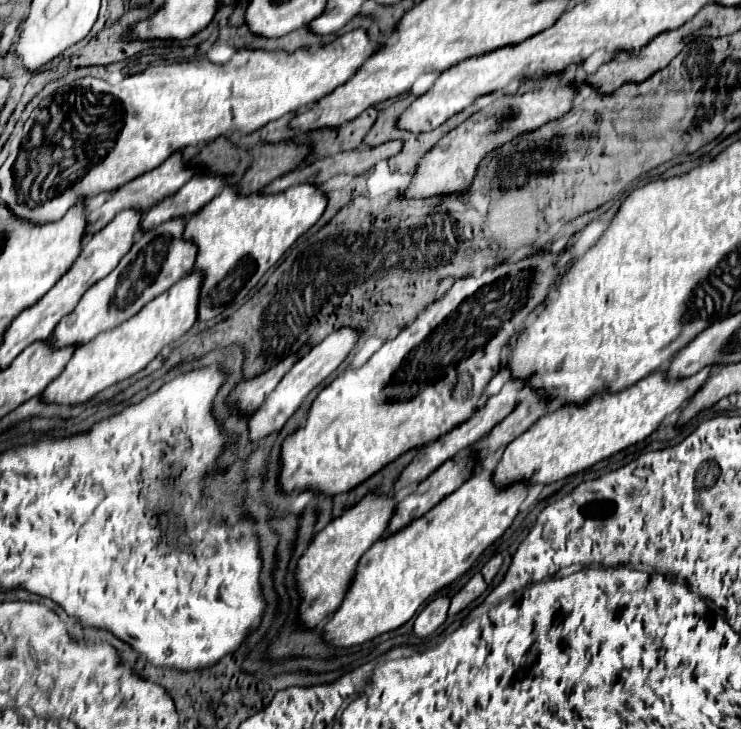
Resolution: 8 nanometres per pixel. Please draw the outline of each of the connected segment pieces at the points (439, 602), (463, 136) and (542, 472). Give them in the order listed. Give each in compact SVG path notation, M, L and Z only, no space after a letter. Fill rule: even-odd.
M438 596L434 598L416 618L414 622L414 632L418 638L424 638L428 634L432 634L444 620L446 620L446 612L450 606L450 598L446 596Z
M562 76L538 78L538 82L524 96L506 94L496 102L492 102L490 106L482 108L480 112L472 114L458 128L450 130L428 152L428 164L424 164L424 160L418 162L414 170L414 178L410 186L400 194L400 198L410 200L410 198L432 198L432 196L446 196L446 194L466 194L486 154L514 140L518 134L538 130L546 122L552 122L554 118L562 118L568 112L576 96L576 90L570 84L560 84L560 78Z
M710 366L702 368L698 374L678 382L668 382L664 370L658 370L622 392L602 394L586 406L562 406L560 410L542 416L530 430L506 446L492 472L494 484L498 488L516 482L524 482L528 486L552 484L646 440L666 416L688 404L710 376L710 370Z

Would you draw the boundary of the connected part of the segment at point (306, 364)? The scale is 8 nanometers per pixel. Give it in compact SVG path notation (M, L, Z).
M340 328L340 330L332 332L326 340L322 340L318 346L314 346L304 358L300 358L300 362L296 362L296 364L286 372L286 376L280 380L280 384L274 388L274 392L262 402L262 406L260 406L258 410L254 410L252 416L248 418L248 438L250 438L250 442L258 442L258 440L270 436L272 432L280 432L282 426L288 422L288 418L300 408L302 400L304 400L318 384L322 384L322 382L342 364L342 360L348 356L348 352L352 350L352 346L356 344L358 334L360 334L360 332L356 332L356 330Z

